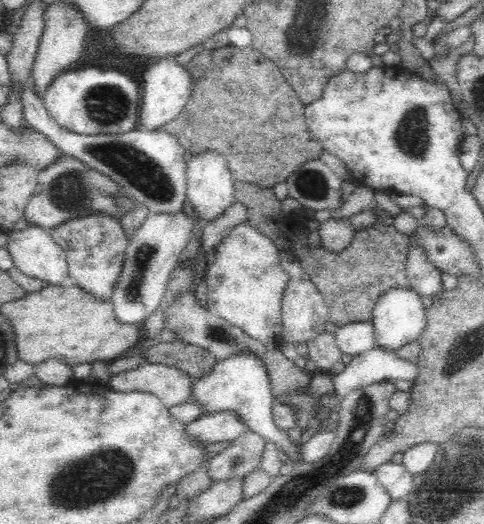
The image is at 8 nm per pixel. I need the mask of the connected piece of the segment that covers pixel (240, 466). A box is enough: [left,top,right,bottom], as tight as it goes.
[207,431,266,482]

